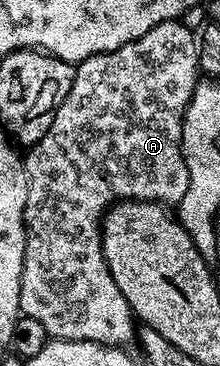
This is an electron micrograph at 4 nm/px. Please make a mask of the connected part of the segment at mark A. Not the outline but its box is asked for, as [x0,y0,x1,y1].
[19,19,200,348]

